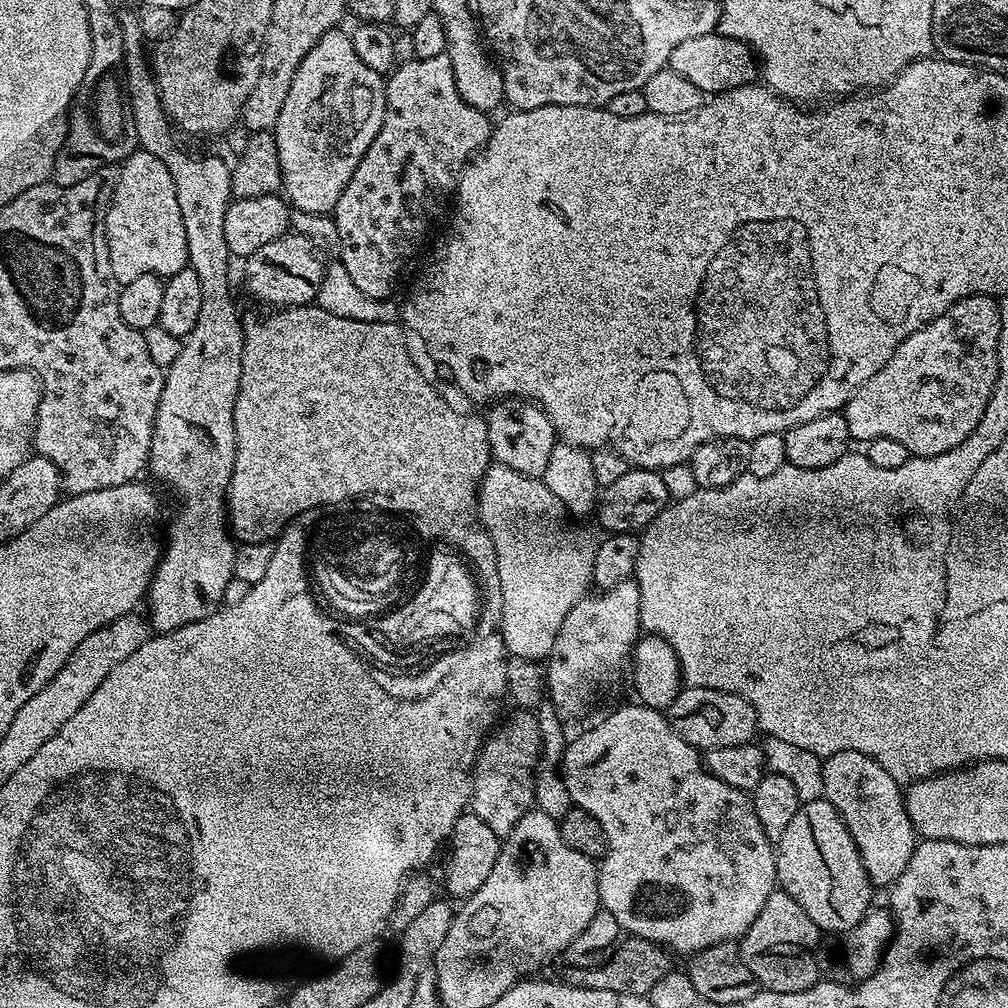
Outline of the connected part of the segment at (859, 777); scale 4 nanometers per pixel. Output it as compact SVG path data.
M842 750L823 761L823 799L838 810L842 822L850 830L858 846L858 854L873 885L891 886L906 870L906 862L914 854L918 843L916 827L910 822L904 805L904 792L874 758L858 754L858 750Z

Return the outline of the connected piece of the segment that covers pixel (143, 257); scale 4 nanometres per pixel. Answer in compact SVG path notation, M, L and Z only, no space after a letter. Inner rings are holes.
M139 150L125 156L119 169L116 188L112 191L108 213L104 216L104 237L108 243L110 270L114 270L114 278L123 286L134 282L134 278L142 278L142 274L154 274L161 278L178 274L189 267L188 247L186 226L182 226L182 210L178 210L178 194L174 178L170 178L170 170L166 170L162 158Z

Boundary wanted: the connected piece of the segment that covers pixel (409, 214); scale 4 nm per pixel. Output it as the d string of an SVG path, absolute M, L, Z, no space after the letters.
M447 52L438 54L438 58L422 58L407 61L404 64L396 64L394 71L387 77L385 90L385 114L382 118L381 129L378 130L377 137L371 142L369 149L366 150L365 156L359 162L357 169L354 170L353 177L346 184L346 188L338 198L337 206L334 211L334 219L336 222L336 232L334 235L335 242L340 243L340 254L338 260L344 264L346 271L350 274L351 281L368 294L370 298L376 300L386 299L393 295L396 283L400 280L400 271L404 268L404 263L408 260L408 251L415 246L420 240L423 232L428 232L432 228L432 223L439 218L449 207L450 201L453 199L456 184L460 180L460 174L464 170L464 165L472 159L473 155L479 153L484 147L484 143L490 138L494 124L490 119L489 113L480 112L474 106L470 106L470 102L466 102L462 98L462 94L458 94L456 83L454 82L454 66L450 62Z

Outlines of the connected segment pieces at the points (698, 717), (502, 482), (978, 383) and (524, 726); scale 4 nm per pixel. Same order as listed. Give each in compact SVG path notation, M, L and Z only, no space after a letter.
M684 686L677 691L674 702L670 702L666 715L669 726L697 750L750 744L755 737L752 735L758 732L754 706L750 706L738 692Z
M497 463L489 467L483 482L480 483L478 519L494 542L496 551L498 578L502 590L500 632L505 644L503 647L508 656L537 662L547 661L554 646L554 638L558 638L558 630L566 619L566 614L570 614L573 606L589 591L596 548L578 529L572 528L573 521L567 510L562 502L558 502L558 498L554 498L554 494L550 494L543 479L523 476L516 470Z
M967 296L946 314L934 318L926 326L914 330L894 350L890 362L867 380L844 405L848 435L853 441L867 442L878 438L894 438L902 442L912 456L937 456L954 450L982 422L982 414L992 397L998 378L998 338L1000 306L990 296Z
M528 710L513 713L505 724L497 723L487 733L471 775L470 811L501 838L509 836L517 822L533 807L536 772L541 764L540 734L535 715Z

